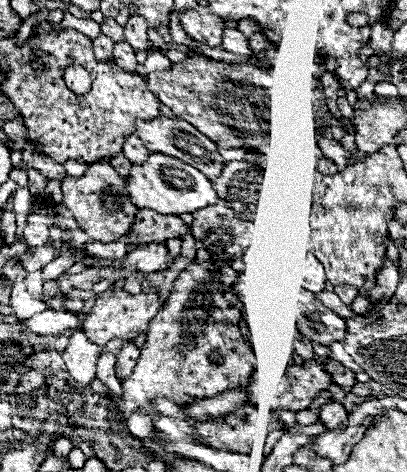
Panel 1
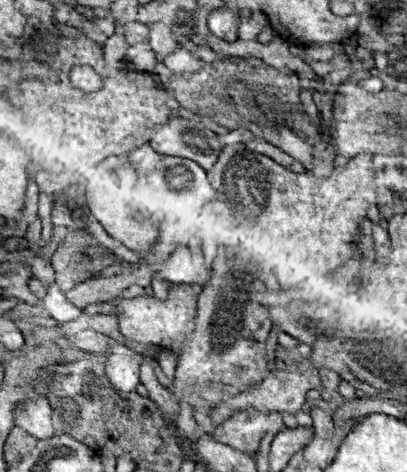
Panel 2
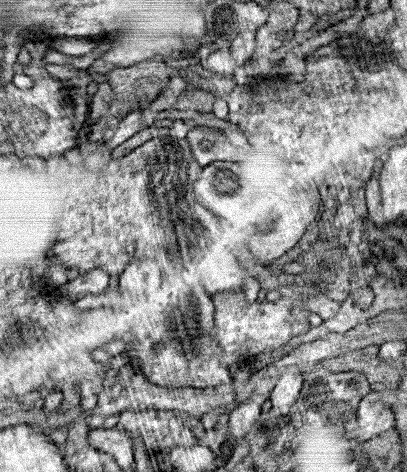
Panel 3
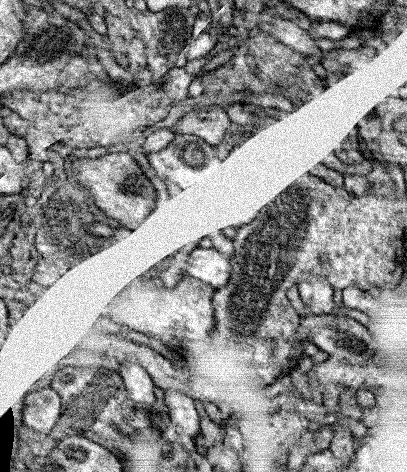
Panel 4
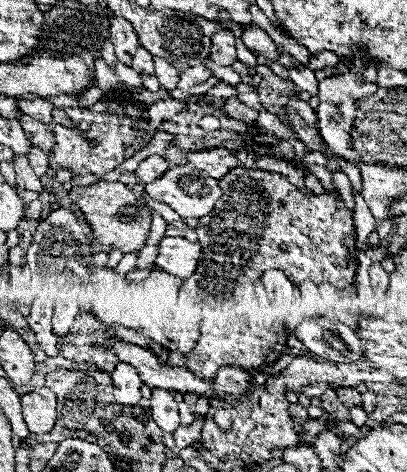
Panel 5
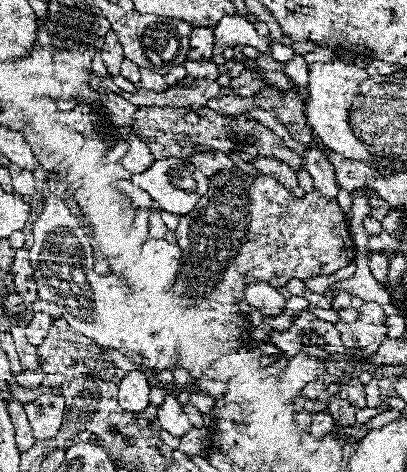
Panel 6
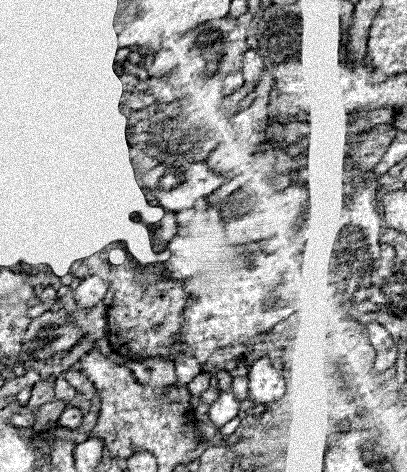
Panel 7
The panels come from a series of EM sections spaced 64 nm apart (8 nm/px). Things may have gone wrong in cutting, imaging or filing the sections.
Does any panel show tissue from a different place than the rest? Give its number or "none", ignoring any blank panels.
none

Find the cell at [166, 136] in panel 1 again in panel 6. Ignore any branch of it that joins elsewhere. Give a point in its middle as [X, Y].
[208, 164]

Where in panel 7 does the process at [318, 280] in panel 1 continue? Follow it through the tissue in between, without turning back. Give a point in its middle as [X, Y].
[90, 294]

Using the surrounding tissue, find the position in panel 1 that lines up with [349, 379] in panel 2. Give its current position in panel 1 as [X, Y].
[367, 382]

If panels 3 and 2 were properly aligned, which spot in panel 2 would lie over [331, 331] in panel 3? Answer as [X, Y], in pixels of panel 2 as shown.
[73, 321]

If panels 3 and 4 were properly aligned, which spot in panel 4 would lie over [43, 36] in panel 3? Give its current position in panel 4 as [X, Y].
[358, 23]

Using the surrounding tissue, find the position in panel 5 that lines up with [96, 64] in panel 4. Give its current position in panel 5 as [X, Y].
[102, 61]

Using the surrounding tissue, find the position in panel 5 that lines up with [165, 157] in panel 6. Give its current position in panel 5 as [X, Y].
[181, 167]

